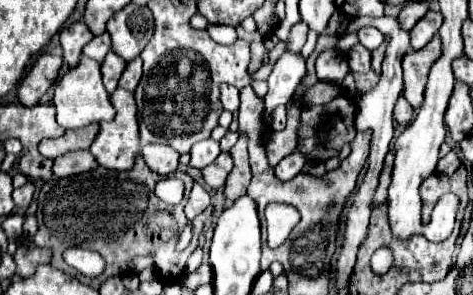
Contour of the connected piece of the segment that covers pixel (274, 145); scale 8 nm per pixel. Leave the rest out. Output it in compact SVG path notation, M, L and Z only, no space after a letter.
M297 103L289 105L289 111L287 111L287 125L283 131L277 131L277 133L271 133L269 141L267 141L267 159L269 159L269 165L275 167L283 157L291 155L297 147L297 125L299 125L299 111L301 107Z

